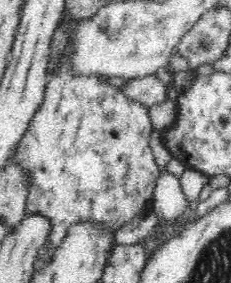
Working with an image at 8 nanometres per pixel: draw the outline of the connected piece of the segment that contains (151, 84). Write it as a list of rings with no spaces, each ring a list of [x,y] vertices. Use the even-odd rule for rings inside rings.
[[[156,75],[128,79],[121,90],[130,102],[145,105],[147,109],[160,106],[169,96],[167,84]]]

